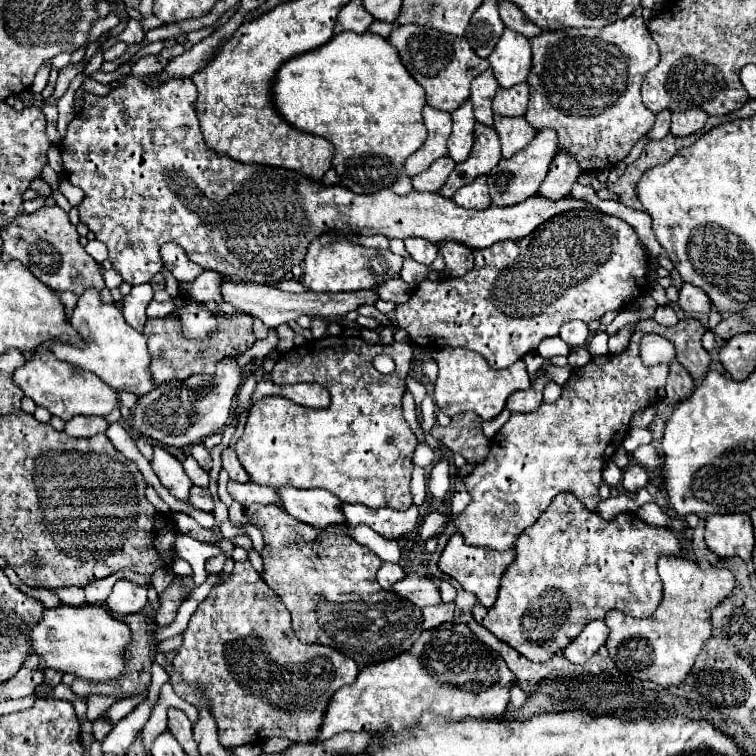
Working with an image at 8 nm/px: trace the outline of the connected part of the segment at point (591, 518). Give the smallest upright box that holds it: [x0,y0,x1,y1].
[472,493,680,663]

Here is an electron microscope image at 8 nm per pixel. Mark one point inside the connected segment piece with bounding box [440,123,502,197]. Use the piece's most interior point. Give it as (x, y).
(485, 154)

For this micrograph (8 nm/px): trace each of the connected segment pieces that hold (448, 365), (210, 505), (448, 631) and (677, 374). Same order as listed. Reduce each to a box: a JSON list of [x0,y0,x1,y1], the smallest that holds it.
[[432,347,530,421],[190,487,214,513],[318,623,518,741],[666,361,694,401]]

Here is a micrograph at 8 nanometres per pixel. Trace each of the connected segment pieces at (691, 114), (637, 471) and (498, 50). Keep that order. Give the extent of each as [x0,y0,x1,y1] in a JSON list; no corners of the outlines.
[[670,109,708,137],[622,463,648,493],[488,29,532,89]]

